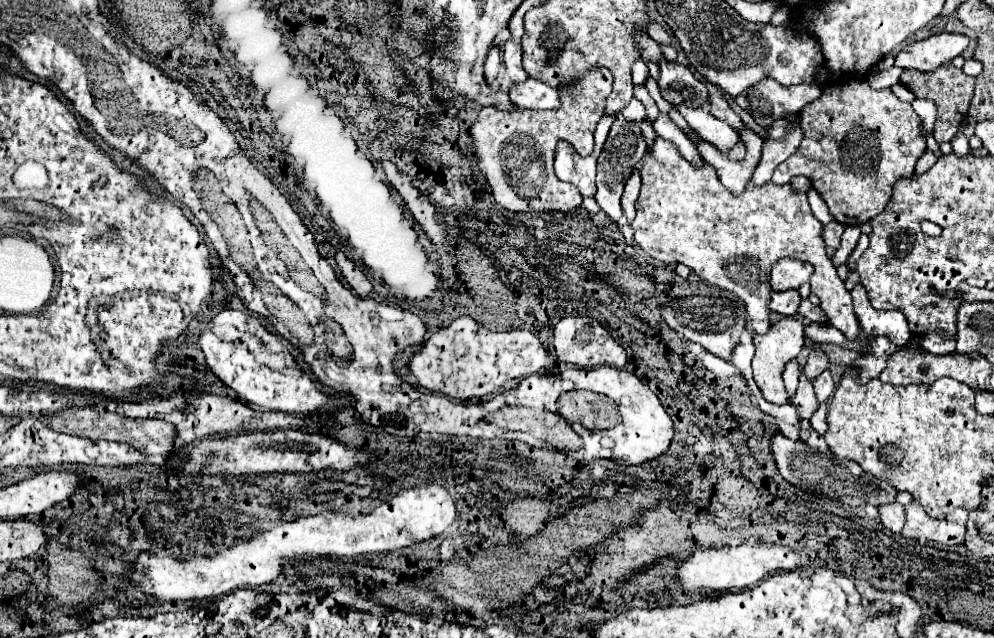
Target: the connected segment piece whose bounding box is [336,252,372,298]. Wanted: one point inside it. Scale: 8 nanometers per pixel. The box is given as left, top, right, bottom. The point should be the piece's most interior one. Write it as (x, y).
(354, 276)

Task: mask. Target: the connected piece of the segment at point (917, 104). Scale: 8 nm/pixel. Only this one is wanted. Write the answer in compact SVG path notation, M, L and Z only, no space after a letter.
M916 98L916 100L912 102L912 108L914 108L914 112L922 118L924 134L932 132L932 130L934 130L934 118L936 118L936 106L934 106L930 100L920 100L920 98Z

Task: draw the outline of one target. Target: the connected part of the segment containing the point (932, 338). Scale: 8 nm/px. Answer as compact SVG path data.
M935 332L922 336L920 346L932 354L950 354L950 352L956 351L955 339L941 337L939 333Z

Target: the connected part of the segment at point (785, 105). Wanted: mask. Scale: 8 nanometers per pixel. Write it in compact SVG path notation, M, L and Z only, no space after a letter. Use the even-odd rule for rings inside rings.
M762 78L756 86L740 92L734 100L756 120L756 124L770 128L776 118L790 112L800 112L806 104L820 98L820 94L822 88L818 84L798 84L786 88L772 78Z

